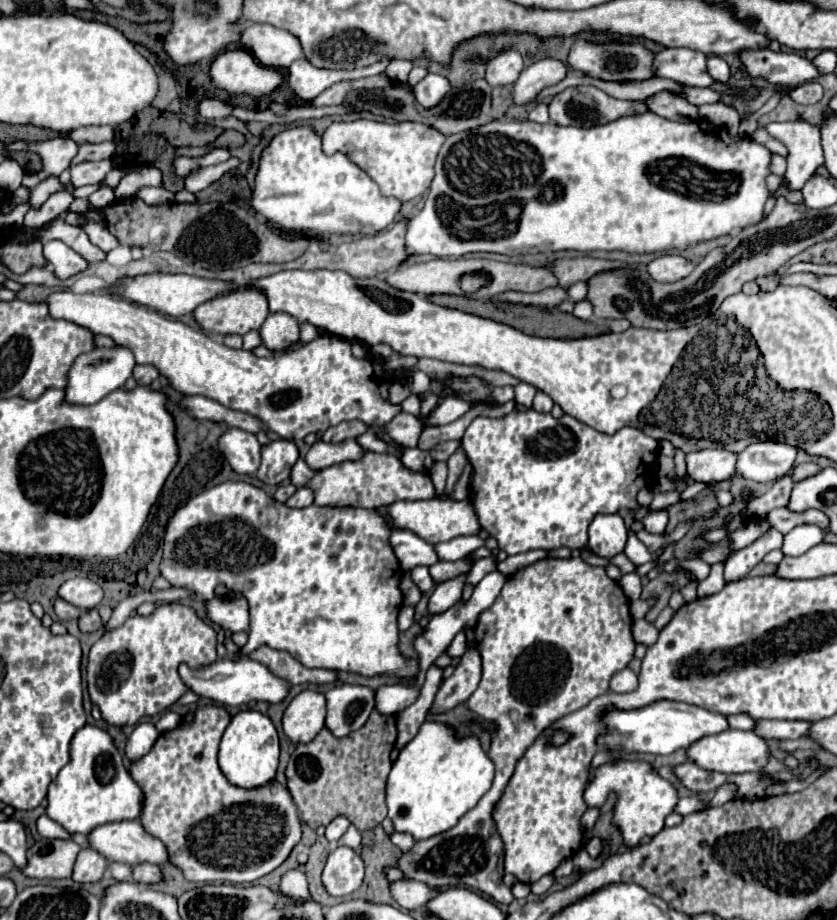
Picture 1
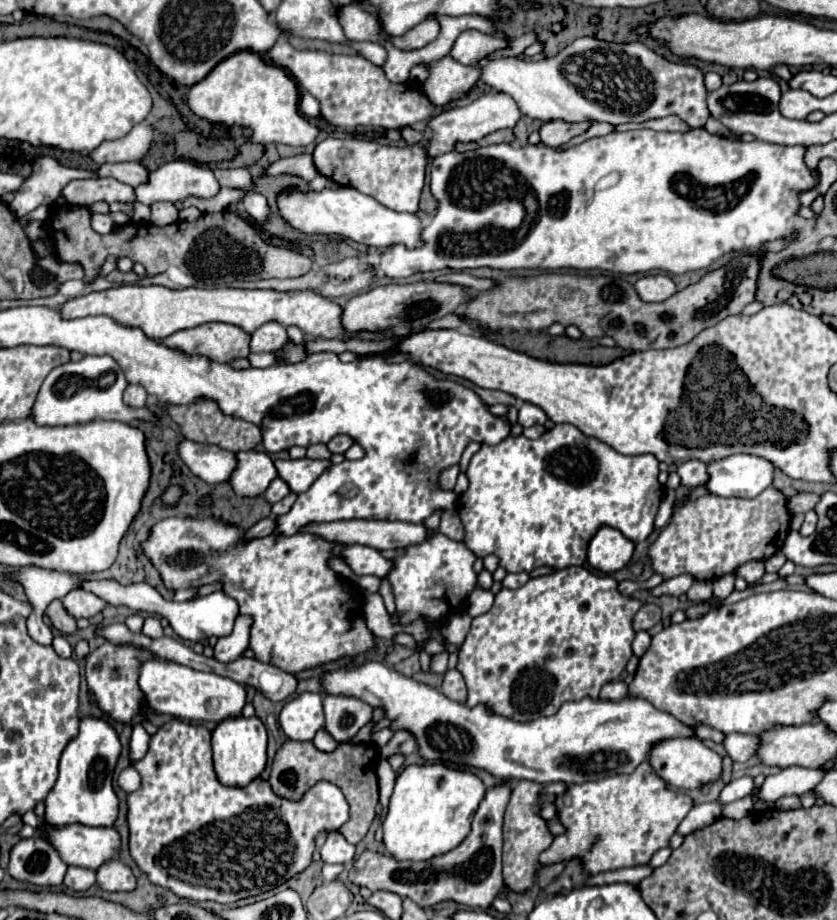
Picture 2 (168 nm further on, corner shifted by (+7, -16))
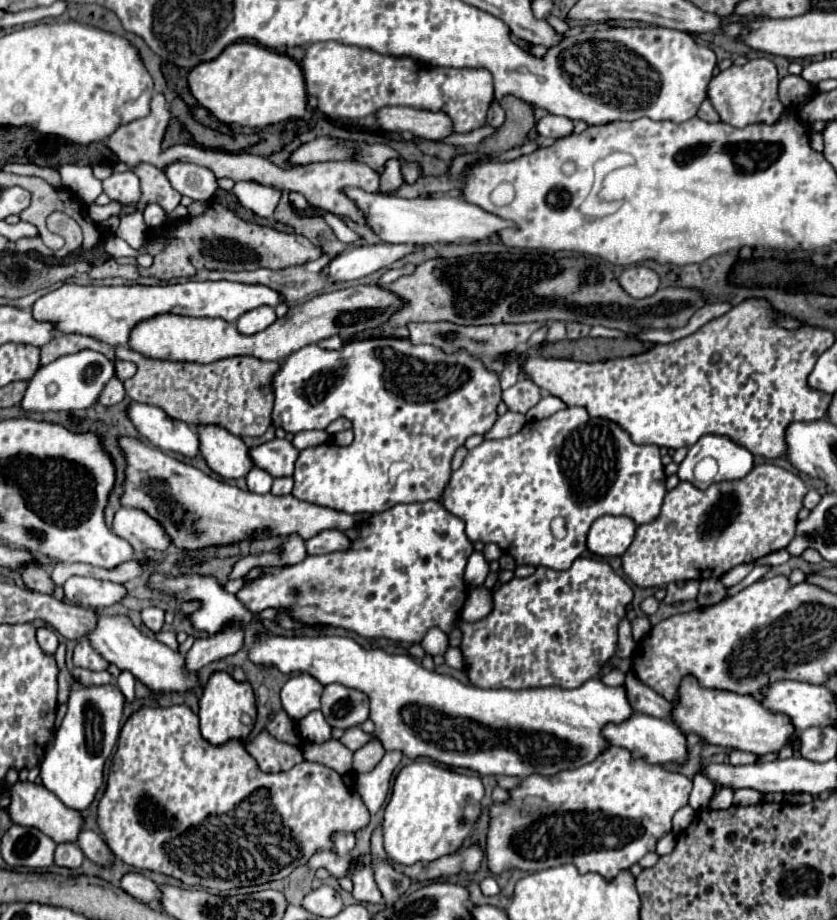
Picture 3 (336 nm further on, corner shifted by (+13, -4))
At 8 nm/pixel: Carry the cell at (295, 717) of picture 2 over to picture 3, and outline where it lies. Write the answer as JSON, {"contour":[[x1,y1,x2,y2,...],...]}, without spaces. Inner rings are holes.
{"contour":[[297,674,287,680,281,690,281,704,287,716,295,722,305,718,309,712,319,710,323,686,309,674]]}

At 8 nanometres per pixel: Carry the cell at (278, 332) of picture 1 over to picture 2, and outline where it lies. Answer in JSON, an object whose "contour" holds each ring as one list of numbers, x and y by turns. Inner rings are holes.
{"contour":[[267,322,251,334,251,352,275,352,287,342,285,326,279,322]]}

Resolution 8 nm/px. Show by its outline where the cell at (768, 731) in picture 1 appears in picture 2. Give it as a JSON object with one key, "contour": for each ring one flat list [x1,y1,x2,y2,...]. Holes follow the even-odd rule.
{"contour":[[727,734,723,740,725,750,729,752,729,756,735,762,745,762,749,756,755,754,759,740,755,736,747,736,747,734]]}

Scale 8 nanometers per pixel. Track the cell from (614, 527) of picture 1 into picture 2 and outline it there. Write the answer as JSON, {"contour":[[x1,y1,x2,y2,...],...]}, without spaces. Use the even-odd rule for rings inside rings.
{"contour":[[603,526,589,542,587,562,601,572,617,572,629,564,635,552,635,542,625,538,619,530]]}

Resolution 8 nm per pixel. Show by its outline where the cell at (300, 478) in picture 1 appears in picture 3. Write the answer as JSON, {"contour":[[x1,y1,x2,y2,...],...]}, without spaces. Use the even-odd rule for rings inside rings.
{"contour":[[253,468,247,474,247,486,255,494,267,494,271,490,271,484,273,484,273,476,261,468]]}

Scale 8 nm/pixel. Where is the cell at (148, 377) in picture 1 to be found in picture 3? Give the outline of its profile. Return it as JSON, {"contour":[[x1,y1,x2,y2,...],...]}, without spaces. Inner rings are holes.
{"contour":[[111,378,107,382,107,386,103,388,103,394,101,394,101,404,105,406,113,406,113,404,119,404,121,400,125,398,125,386,119,378]]}

